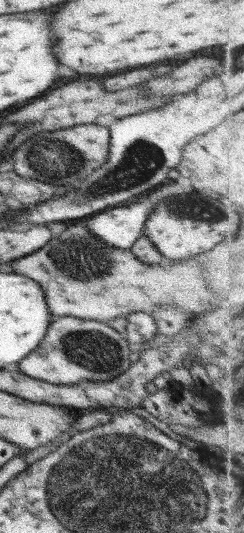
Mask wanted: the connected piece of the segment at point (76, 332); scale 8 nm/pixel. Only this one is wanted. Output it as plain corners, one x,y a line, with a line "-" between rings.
69,316
56,317
49,324
39,347
19,363
19,371
53,385
79,385
84,381
108,383
129,368
129,353
127,339
110,323

